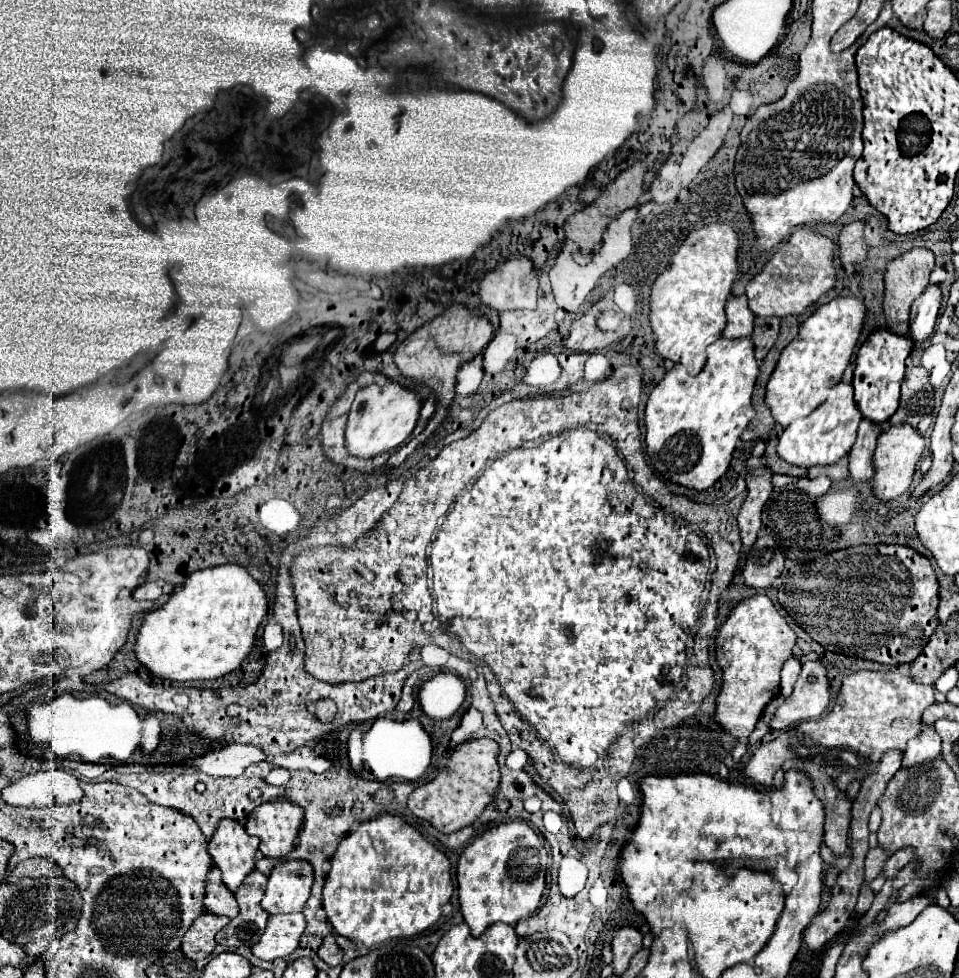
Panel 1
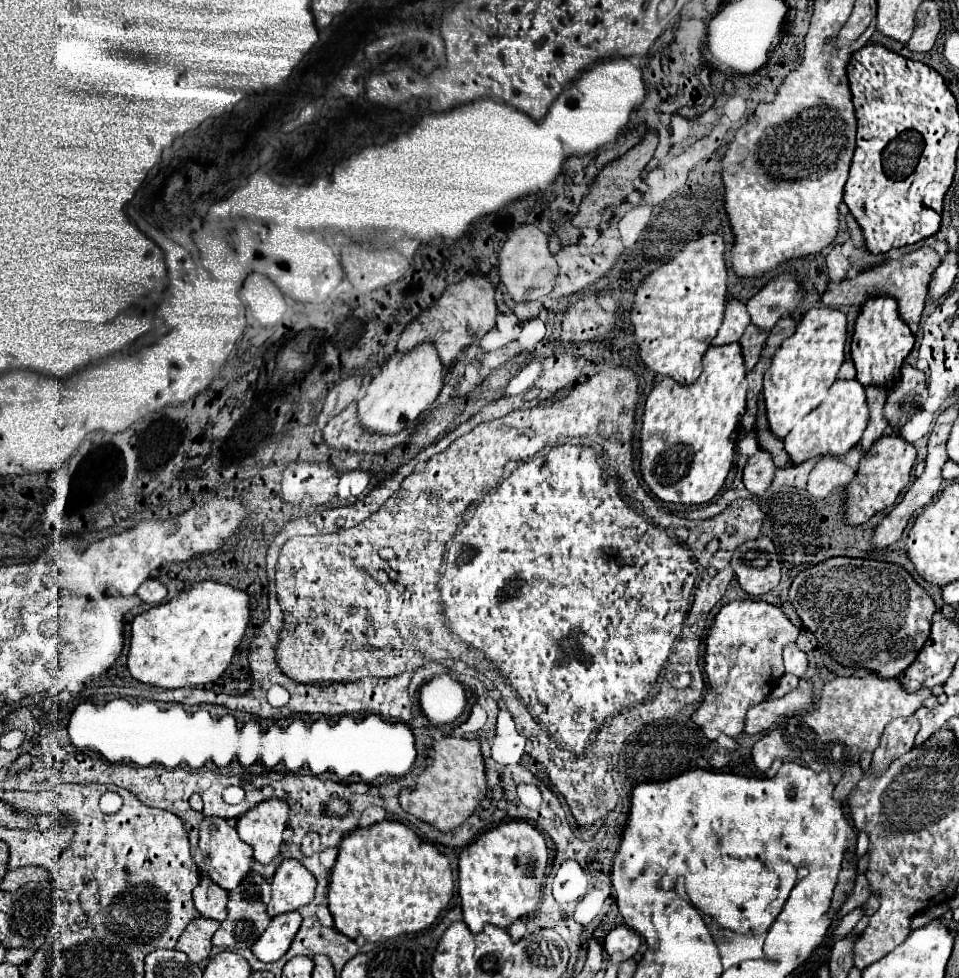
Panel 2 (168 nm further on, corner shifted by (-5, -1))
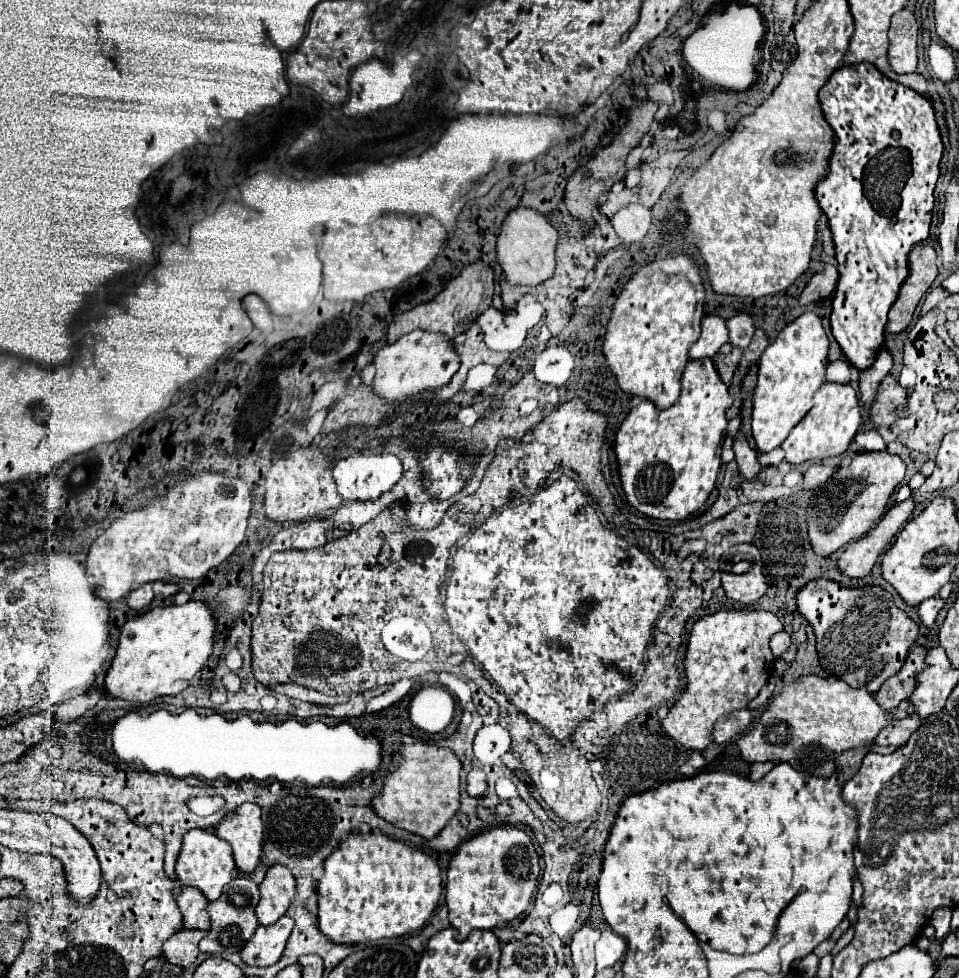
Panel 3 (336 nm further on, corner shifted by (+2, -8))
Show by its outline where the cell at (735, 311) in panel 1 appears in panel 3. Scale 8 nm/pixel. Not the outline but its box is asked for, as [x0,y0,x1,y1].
[691,316,729,360]

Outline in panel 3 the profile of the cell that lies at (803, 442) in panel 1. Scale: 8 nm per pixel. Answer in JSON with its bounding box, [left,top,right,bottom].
[781,382,861,464]

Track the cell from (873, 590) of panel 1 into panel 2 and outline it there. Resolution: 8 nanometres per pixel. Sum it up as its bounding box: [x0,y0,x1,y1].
[788,557,936,679]

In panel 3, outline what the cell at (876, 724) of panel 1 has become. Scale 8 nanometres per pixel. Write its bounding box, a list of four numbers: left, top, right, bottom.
[737,676,893,778]

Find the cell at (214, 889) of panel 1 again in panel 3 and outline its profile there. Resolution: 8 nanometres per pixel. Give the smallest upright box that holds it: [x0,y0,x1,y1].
[177,886,211,930]

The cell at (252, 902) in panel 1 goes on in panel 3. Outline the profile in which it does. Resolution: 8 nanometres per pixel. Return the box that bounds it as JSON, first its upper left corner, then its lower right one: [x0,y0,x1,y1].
[199,878,259,954]

